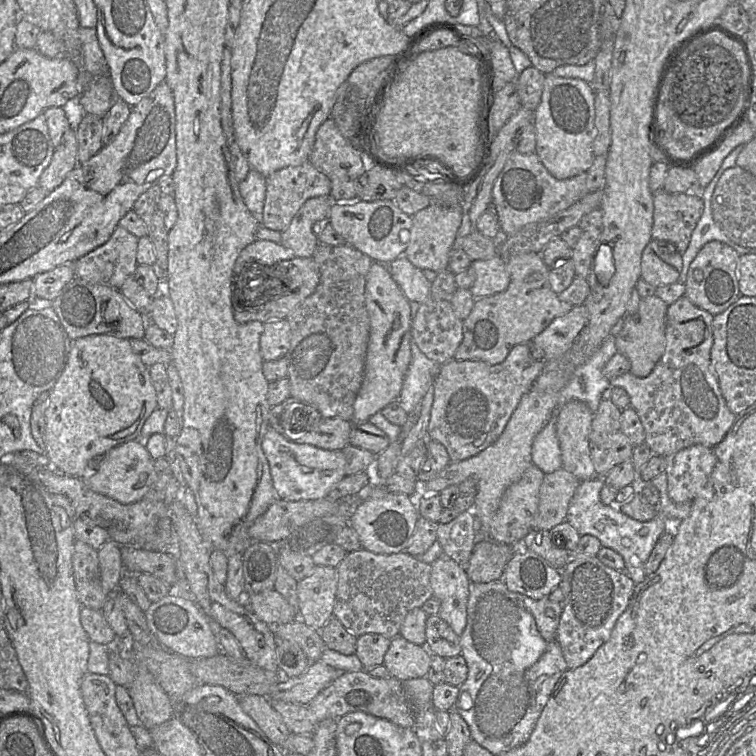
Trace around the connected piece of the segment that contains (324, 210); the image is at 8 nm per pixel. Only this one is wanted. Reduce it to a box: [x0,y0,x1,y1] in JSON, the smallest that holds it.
[281,195,333,257]

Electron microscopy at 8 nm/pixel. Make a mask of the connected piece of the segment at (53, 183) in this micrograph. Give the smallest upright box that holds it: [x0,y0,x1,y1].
[37,126,77,193]

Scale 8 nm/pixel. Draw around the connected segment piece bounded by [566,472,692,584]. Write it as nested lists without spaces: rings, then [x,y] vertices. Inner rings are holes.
[[[659,474],[650,482],[659,492],[659,504],[656,516],[646,522],[634,520],[622,513],[616,505],[605,505],[600,500],[600,492],[604,486],[604,478],[581,481],[570,502],[566,521],[571,524],[580,536],[595,536],[601,546],[611,548],[619,553],[625,562],[625,572],[635,584],[643,581],[646,574],[644,567],[659,537],[673,528],[675,522],[685,519],[691,511],[692,502],[674,503],[667,491],[667,475]]]

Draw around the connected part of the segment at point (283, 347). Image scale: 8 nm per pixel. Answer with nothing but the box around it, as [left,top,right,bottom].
[260,319,290,361]

